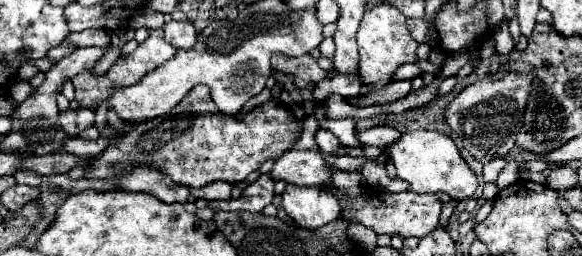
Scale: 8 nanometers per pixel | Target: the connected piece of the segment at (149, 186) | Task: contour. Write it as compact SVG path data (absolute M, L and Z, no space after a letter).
M133 168L131 174L115 178L123 190L129 192L145 192L153 194L155 198L173 204L185 204L189 198L189 188L181 184L173 184L173 180L167 174L161 174L153 168Z

